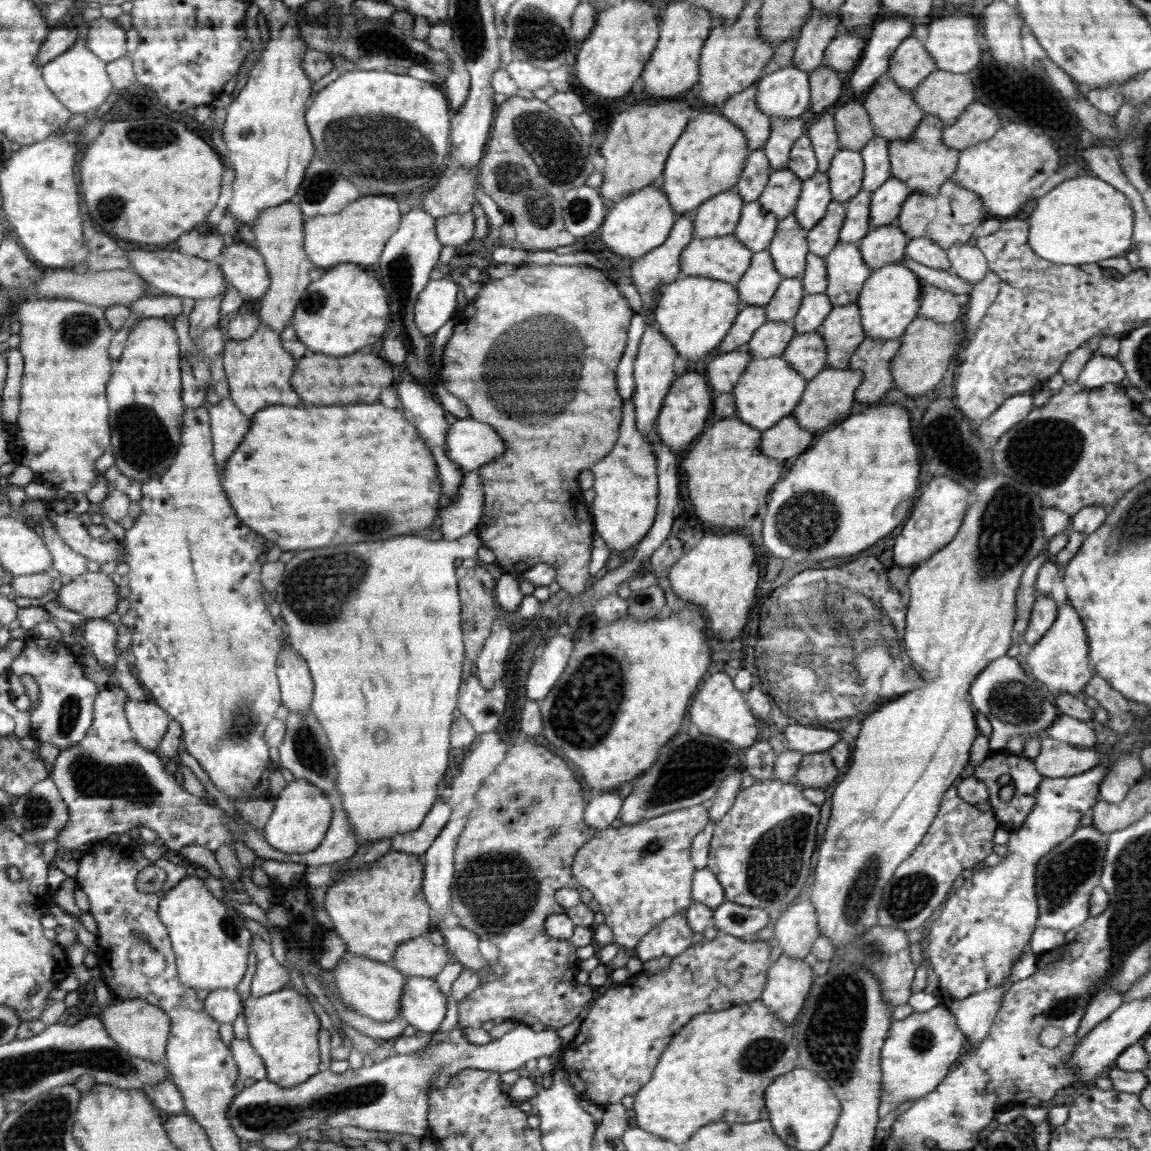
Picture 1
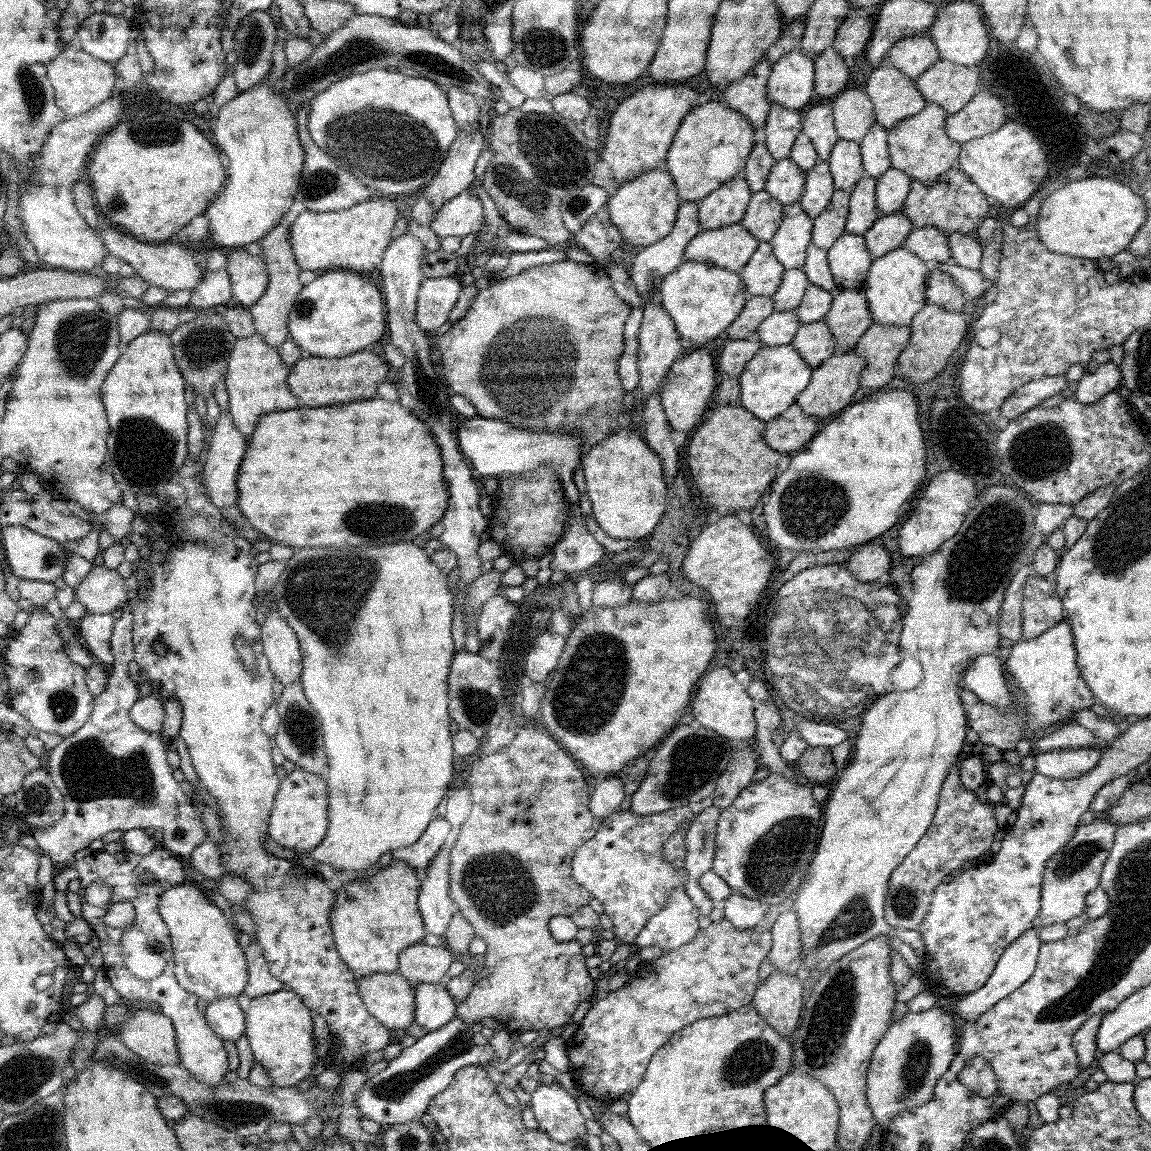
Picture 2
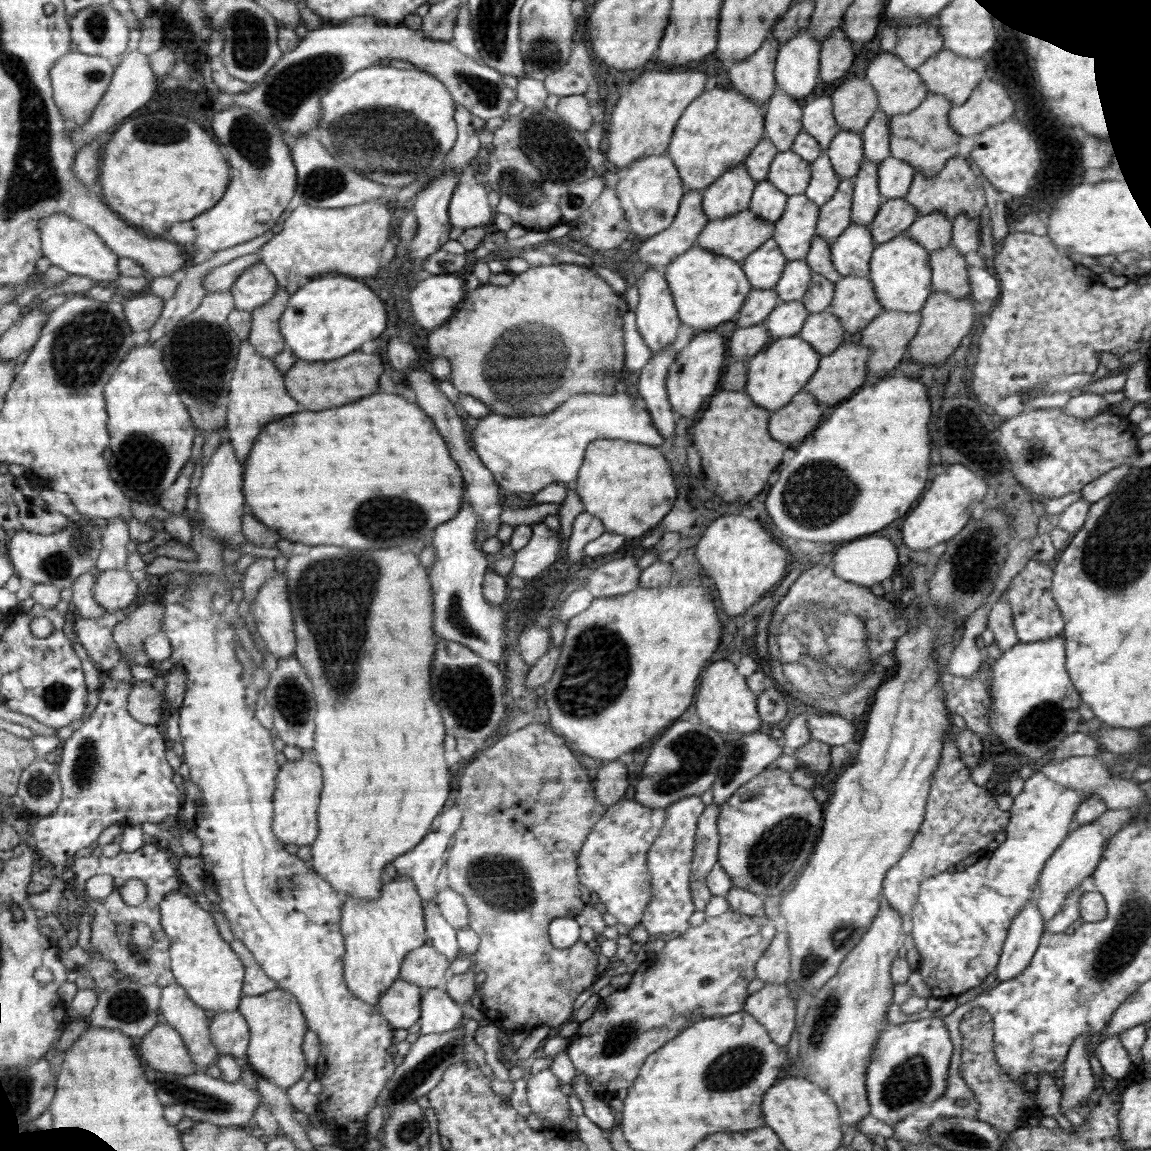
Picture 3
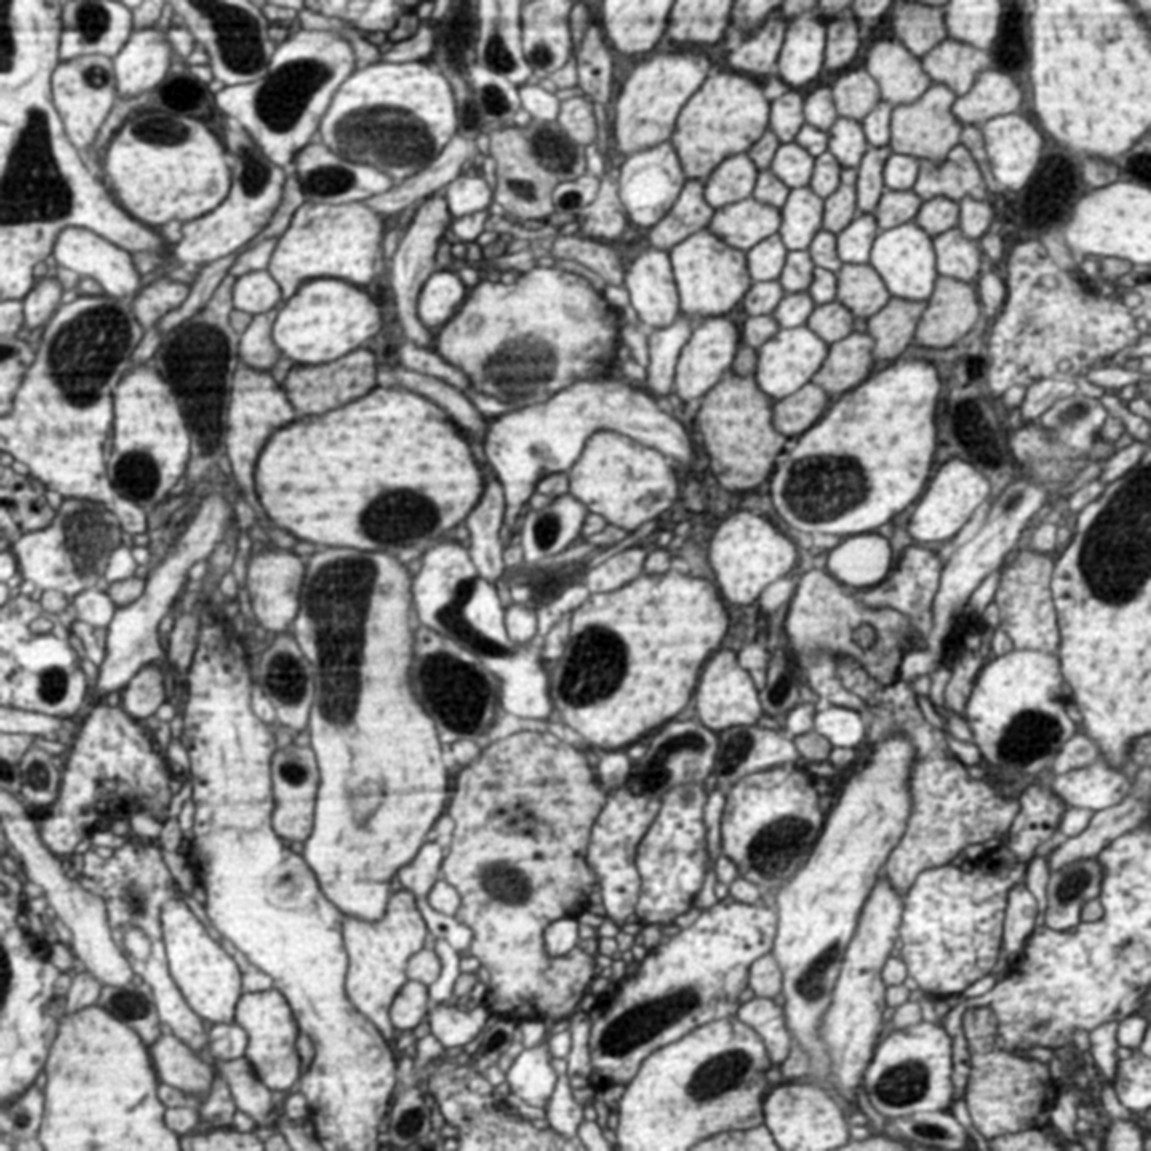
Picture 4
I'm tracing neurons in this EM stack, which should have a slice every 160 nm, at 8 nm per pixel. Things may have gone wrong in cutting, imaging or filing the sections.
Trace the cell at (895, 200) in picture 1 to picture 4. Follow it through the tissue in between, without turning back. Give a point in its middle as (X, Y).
(901, 172)

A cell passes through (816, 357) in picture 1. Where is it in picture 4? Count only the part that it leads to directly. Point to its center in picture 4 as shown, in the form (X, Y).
(832, 322)

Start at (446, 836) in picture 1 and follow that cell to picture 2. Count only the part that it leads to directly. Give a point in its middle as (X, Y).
(437, 907)

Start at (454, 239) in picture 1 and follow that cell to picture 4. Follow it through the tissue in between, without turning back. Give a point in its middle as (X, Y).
(464, 196)

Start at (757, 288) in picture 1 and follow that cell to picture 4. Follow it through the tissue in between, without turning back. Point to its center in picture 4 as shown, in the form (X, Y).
(765, 261)

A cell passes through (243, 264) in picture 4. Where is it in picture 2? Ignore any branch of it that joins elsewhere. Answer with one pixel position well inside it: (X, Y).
(215, 292)

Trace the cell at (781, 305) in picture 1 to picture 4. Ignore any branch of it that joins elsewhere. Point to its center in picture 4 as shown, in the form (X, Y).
(797, 275)

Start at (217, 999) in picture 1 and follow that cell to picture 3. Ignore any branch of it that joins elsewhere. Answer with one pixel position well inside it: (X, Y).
(230, 1031)

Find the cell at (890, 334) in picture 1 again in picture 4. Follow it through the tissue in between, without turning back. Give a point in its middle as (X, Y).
(906, 258)

